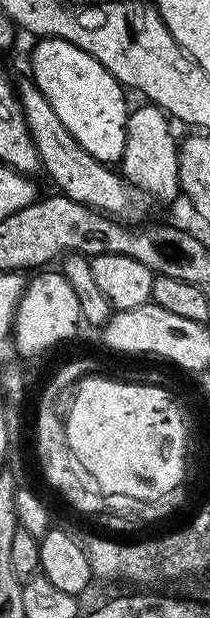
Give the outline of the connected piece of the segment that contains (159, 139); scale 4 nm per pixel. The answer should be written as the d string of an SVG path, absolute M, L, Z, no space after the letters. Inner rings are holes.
M142 104L128 113L125 151L119 161L119 170L128 183L146 193L157 195L161 202L171 202L180 195L178 141L171 132L172 123L159 106Z

